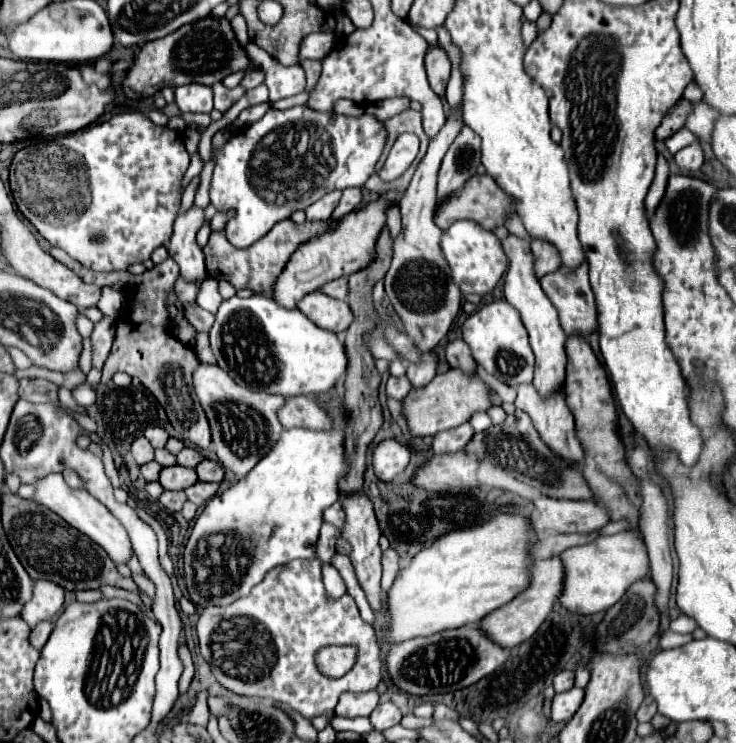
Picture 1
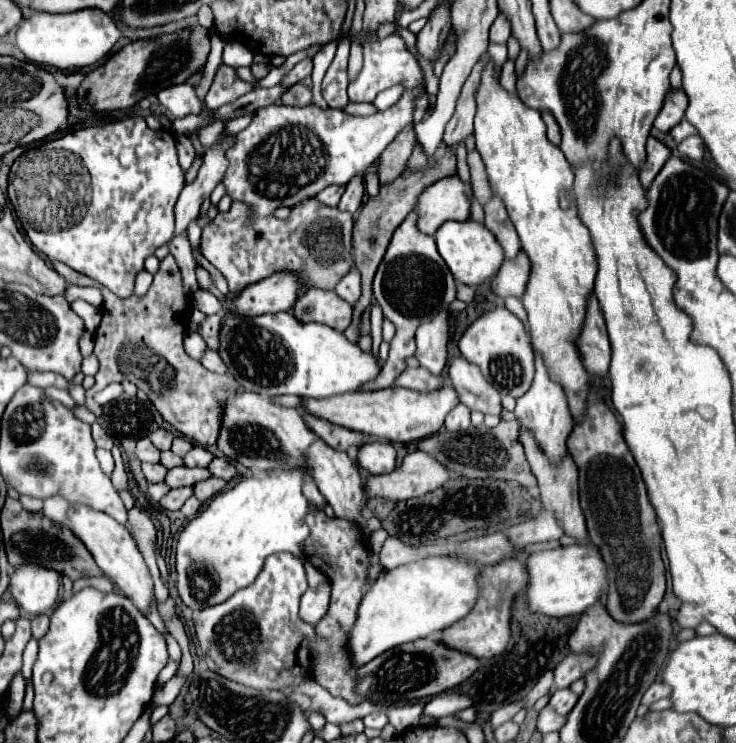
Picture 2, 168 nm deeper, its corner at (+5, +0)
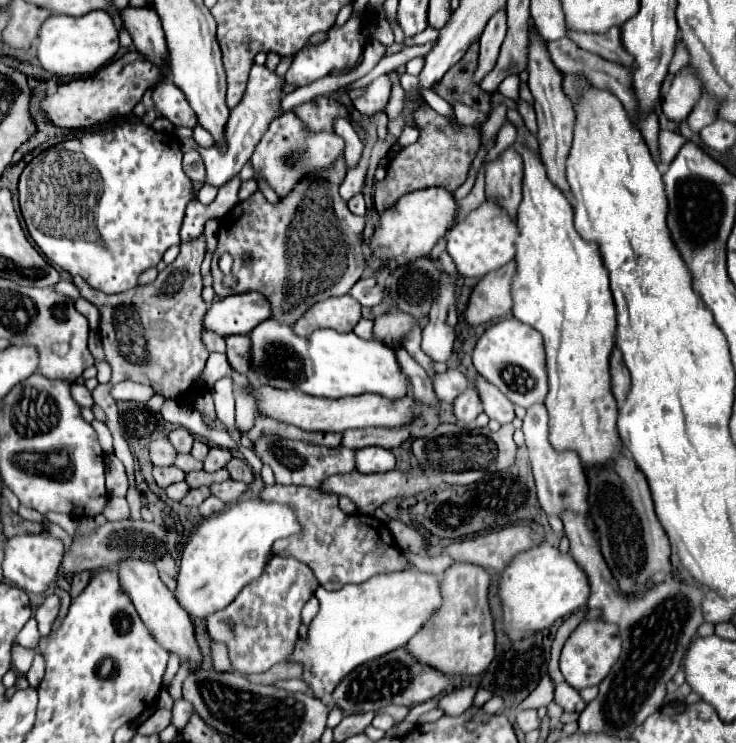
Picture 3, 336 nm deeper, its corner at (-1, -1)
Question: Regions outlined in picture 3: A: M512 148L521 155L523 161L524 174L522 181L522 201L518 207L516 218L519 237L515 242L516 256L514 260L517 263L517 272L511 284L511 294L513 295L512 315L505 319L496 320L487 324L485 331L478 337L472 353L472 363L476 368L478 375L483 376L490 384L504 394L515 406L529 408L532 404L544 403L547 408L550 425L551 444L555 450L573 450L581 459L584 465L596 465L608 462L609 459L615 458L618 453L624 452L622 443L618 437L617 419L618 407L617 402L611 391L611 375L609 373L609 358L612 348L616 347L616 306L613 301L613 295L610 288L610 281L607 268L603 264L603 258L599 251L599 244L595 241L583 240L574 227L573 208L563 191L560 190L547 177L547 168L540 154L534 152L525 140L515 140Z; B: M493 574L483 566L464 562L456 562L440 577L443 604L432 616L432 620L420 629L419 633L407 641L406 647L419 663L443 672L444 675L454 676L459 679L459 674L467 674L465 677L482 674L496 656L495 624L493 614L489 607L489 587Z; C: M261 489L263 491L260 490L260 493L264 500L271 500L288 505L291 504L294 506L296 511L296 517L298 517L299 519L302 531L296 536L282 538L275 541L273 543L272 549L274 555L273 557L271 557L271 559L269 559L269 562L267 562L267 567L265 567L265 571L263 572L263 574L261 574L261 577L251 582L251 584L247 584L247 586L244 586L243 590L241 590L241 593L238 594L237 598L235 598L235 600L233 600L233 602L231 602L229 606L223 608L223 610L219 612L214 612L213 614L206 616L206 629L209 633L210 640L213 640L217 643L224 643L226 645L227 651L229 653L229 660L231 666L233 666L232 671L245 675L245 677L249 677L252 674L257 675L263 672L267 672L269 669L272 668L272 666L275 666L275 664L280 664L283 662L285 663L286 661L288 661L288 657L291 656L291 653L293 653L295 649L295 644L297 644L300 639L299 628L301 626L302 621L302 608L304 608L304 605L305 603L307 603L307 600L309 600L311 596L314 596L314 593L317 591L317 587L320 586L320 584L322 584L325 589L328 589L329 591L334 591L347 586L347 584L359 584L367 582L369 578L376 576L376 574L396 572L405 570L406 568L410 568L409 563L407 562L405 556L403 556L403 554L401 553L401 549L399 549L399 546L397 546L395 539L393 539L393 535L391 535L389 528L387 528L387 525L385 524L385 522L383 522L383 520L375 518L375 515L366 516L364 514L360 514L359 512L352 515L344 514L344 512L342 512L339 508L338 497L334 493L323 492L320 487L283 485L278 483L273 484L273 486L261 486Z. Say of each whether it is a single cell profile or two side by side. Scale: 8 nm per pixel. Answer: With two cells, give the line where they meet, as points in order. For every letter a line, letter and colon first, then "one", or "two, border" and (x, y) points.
A: two, border (511, 315), (533, 327), (541, 336), (547, 377), (547, 391), (544, 402)
B: one
C: two, border (274, 555), (280, 554), (296, 557), (310, 569), (320, 583)

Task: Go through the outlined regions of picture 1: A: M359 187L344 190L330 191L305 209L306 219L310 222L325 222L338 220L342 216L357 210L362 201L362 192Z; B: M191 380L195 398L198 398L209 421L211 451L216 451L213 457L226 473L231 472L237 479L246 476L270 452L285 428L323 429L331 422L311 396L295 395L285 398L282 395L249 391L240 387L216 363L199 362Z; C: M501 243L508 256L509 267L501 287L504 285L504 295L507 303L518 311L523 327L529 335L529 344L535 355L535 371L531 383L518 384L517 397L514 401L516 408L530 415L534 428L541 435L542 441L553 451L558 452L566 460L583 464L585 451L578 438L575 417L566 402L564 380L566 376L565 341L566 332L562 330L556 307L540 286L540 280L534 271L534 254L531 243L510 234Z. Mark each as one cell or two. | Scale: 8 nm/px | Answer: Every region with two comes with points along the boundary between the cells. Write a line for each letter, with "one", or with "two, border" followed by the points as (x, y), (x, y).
A: two, border (342, 190), (337, 204), (330, 215), (331, 219)
B: two, border (286, 398), (276, 411), (277, 419), (285, 427)
C: two, border (531, 383), (544, 395), (551, 393), (558, 387), (562, 388)

